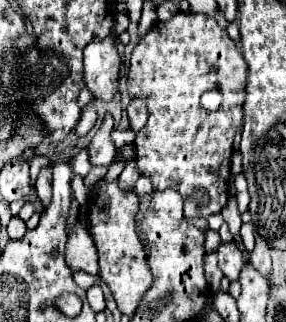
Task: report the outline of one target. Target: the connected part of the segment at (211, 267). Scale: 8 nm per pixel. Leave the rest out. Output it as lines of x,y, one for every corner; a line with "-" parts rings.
211,251
205,255
205,277
209,281
211,291
217,293
221,287
221,279
223,279
223,273
219,271
219,265
217,265
217,251

